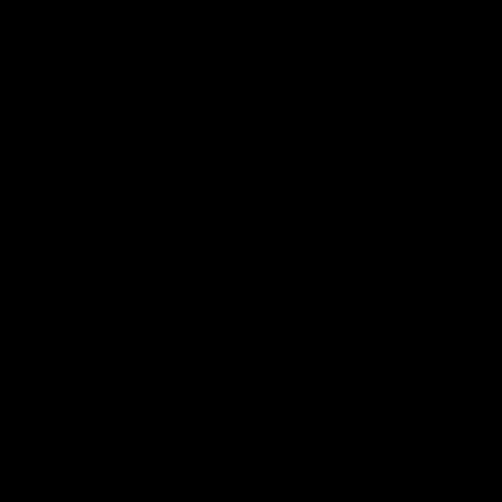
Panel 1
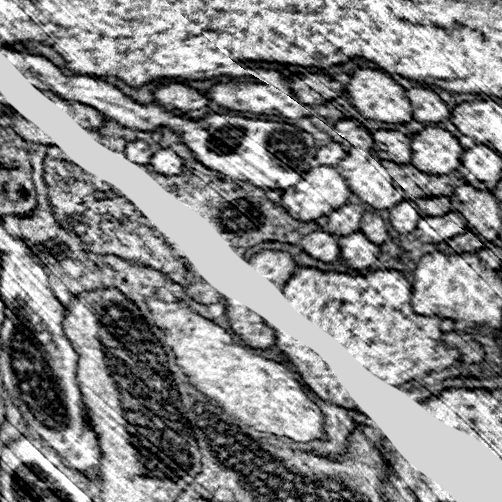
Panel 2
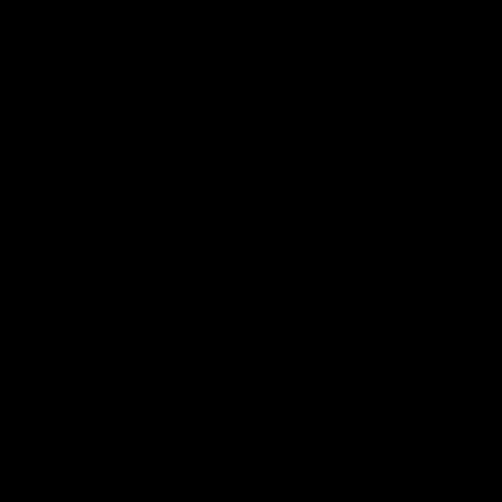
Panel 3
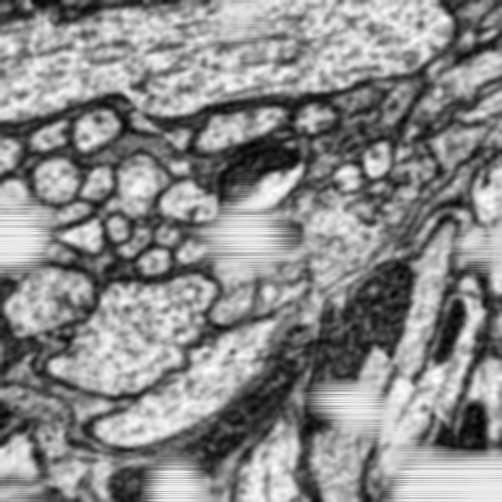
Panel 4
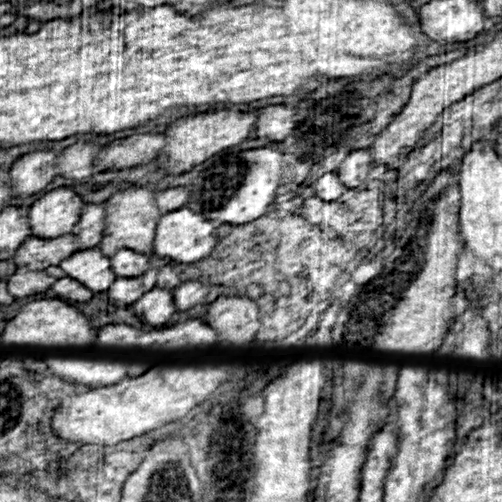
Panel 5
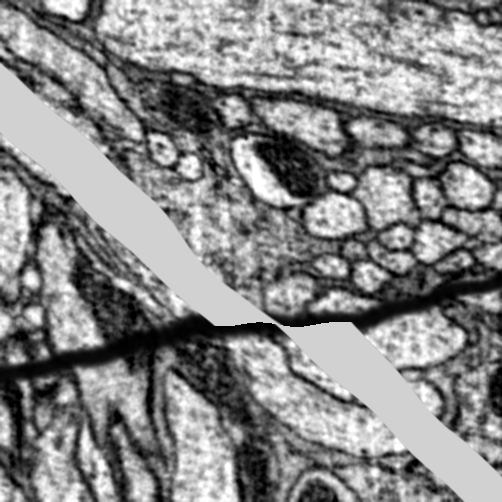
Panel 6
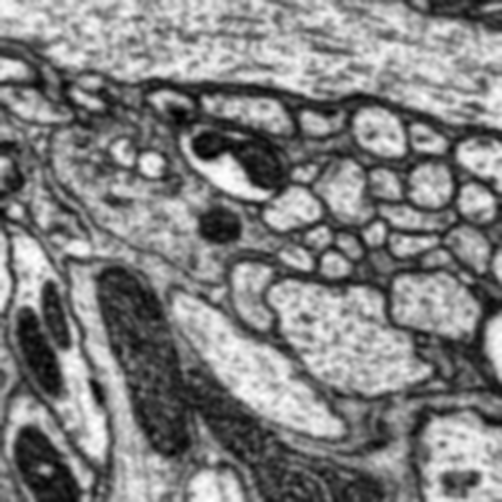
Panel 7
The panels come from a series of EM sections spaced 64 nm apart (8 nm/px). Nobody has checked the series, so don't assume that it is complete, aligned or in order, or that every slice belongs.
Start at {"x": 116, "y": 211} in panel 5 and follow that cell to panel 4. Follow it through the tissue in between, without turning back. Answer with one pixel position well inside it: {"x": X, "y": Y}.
{"x": 138, "y": 179}

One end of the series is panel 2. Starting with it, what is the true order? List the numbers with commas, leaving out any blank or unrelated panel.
2, 7, 4, 6, 5

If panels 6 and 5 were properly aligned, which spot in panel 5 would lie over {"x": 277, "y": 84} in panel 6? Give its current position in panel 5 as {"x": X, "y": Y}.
{"x": 236, "y": 97}

